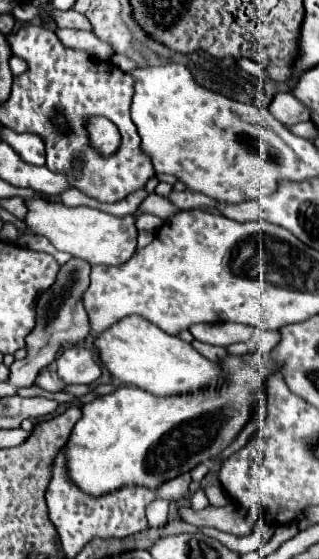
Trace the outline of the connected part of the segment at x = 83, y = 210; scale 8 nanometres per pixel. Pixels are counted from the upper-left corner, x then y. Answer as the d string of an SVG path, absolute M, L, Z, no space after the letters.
M43 199L27 201L29 213L25 223L37 235L49 237L49 241L65 253L87 261L89 265L121 265L135 253L137 229L135 217L111 217L91 207L65 207L61 203L47 203Z

